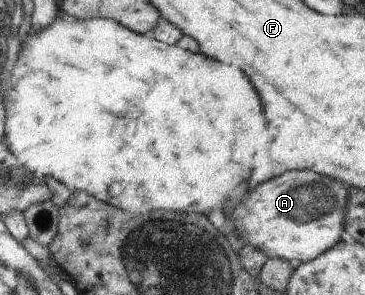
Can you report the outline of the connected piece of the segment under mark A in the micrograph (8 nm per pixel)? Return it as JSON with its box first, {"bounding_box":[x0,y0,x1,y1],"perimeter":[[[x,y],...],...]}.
{"bounding_box":[234,171,348,262],"perimeter":[[[291,171],[291,173],[282,173],[279,177],[271,178],[260,186],[250,185],[247,191],[245,191],[243,202],[235,209],[234,218],[237,231],[239,231],[238,233],[241,233],[241,237],[245,239],[247,245],[251,245],[254,248],[261,250],[269,258],[279,258],[288,262],[310,262],[312,259],[315,259],[317,256],[330,250],[336,243],[339,243],[339,240],[342,240],[341,233],[346,230],[344,228],[346,209],[343,207],[348,197],[348,191],[346,189],[347,186],[342,182],[331,181],[331,179],[327,179],[327,177],[323,177],[323,175],[317,175],[317,173],[313,173],[313,171],[295,171],[295,173]]]}

